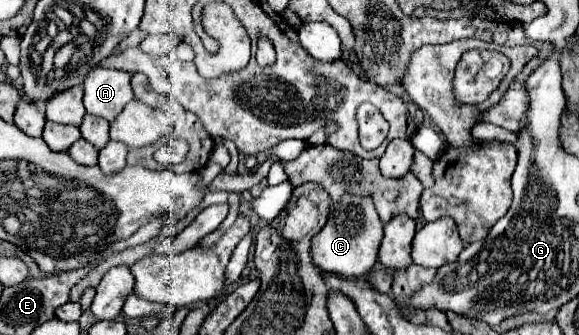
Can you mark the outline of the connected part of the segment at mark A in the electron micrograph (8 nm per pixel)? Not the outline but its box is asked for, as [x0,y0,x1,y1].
[84,68,134,122]

